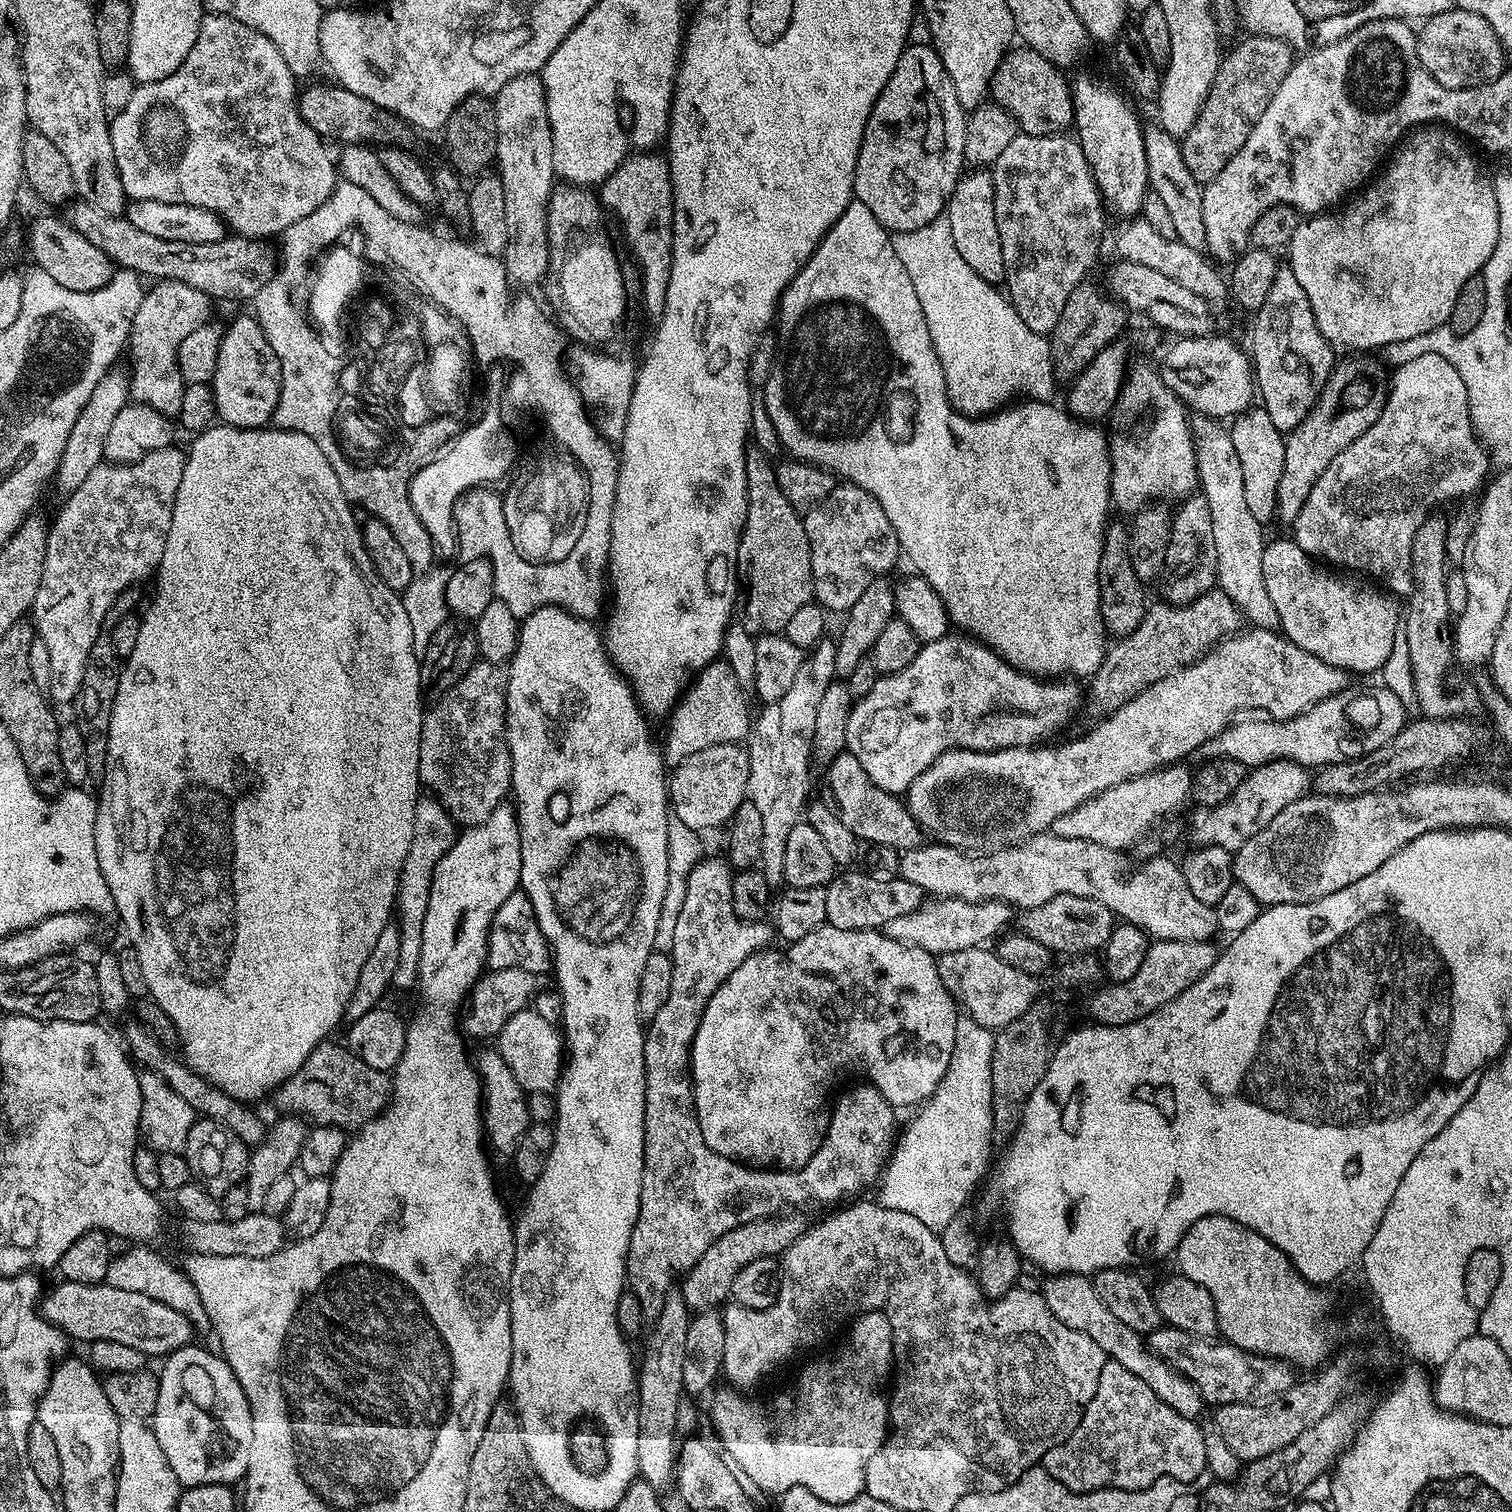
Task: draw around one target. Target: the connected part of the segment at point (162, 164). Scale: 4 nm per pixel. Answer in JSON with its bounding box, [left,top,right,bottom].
[110,12,338,238]

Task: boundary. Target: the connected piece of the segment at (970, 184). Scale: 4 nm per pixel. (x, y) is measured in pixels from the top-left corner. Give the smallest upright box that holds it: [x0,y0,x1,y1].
[946,170,1004,285]

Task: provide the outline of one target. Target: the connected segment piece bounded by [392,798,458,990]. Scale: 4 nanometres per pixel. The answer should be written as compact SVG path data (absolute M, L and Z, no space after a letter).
M421 799L414 810L414 838L406 854L406 862L400 871L400 881L396 891L394 920L400 930L398 938L398 966L394 969L392 988L417 987L420 978L420 959L422 958L422 922L426 922L426 902L430 902L430 882L442 854L454 846L458 835L458 825L452 819L448 809L439 799Z

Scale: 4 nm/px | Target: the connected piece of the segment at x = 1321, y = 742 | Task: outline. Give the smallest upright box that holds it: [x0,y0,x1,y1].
[1191,695,1348,770]

